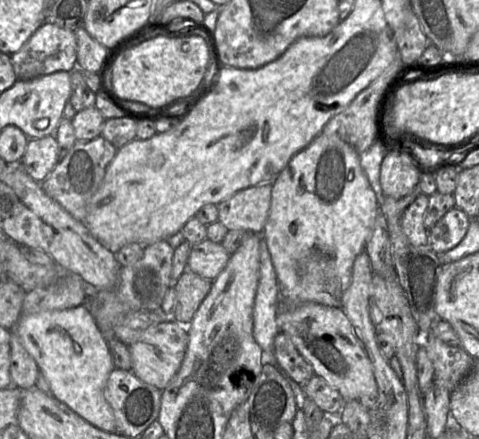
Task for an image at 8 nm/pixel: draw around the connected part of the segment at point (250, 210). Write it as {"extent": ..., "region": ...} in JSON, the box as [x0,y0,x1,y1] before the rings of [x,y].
{"extent":[217,183,271,233],"region":[[[262,183],[236,192],[217,205],[218,221],[228,231],[262,233],[269,214],[271,194],[271,183]]]}

